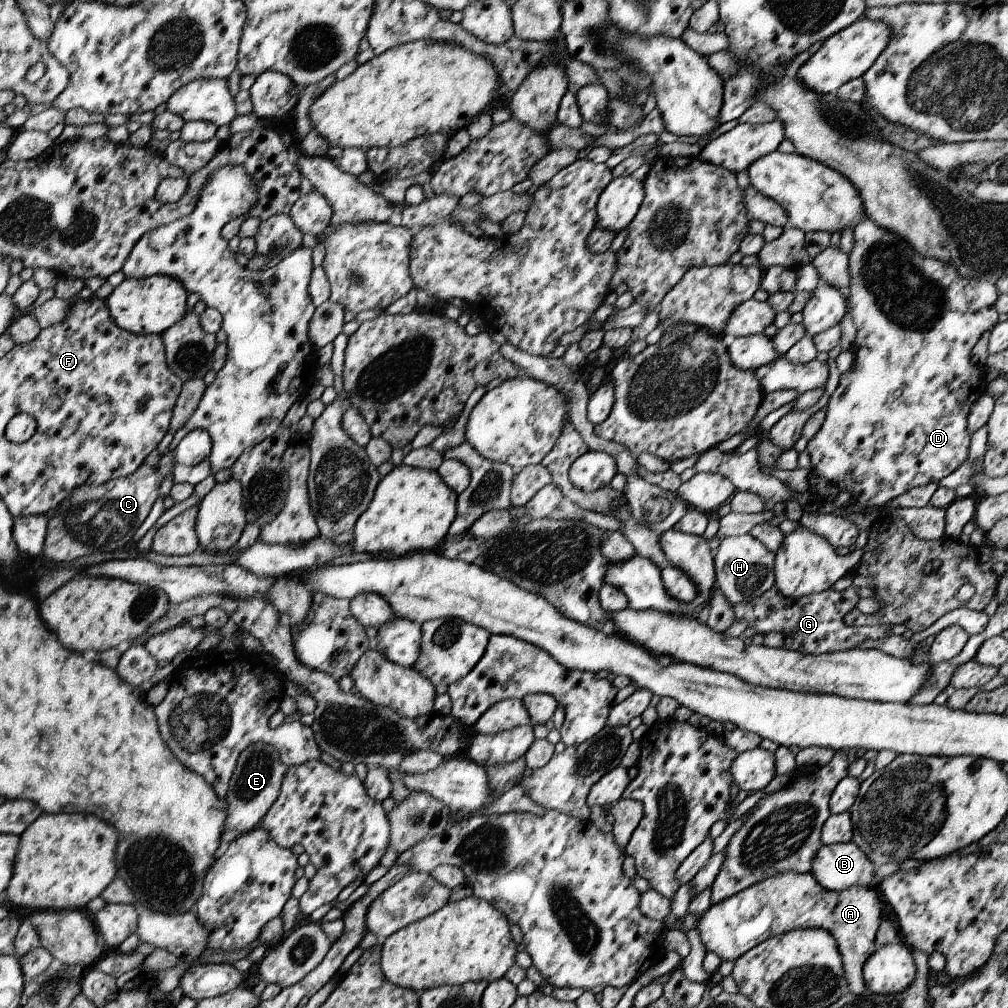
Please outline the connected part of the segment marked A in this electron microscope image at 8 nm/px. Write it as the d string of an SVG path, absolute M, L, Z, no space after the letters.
M785 871L766 878L749 888L712 904L710 910L698 920L696 930L706 952L714 952L721 961L736 961L742 954L771 937L792 930L823 929L836 942L842 956L842 968L849 993L864 994L867 988L862 968L876 952L876 934L882 922L882 896L875 887L852 886L835 892L818 884L811 873Z

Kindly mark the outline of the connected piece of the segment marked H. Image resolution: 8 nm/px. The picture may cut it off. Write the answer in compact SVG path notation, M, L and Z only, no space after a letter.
M749 533L724 538L714 552L716 583L731 606L750 602L775 586L775 554Z

